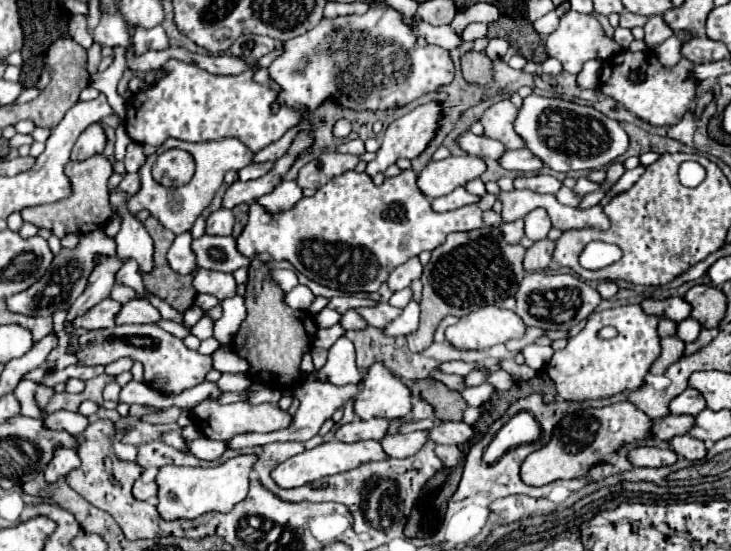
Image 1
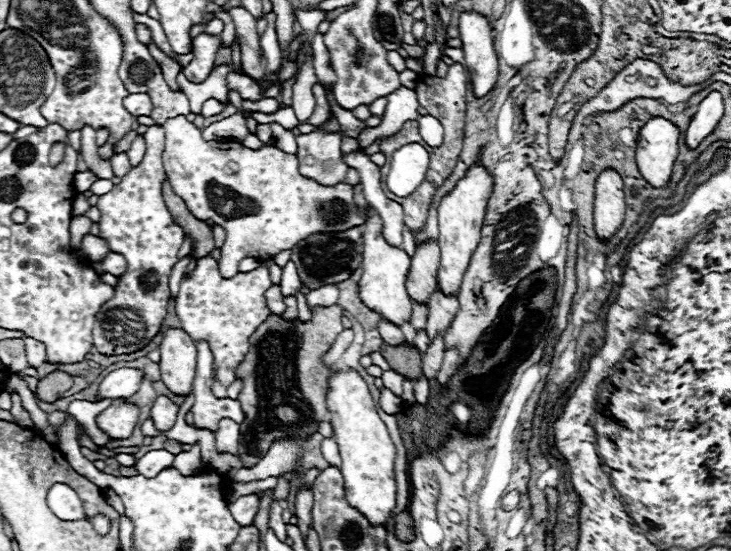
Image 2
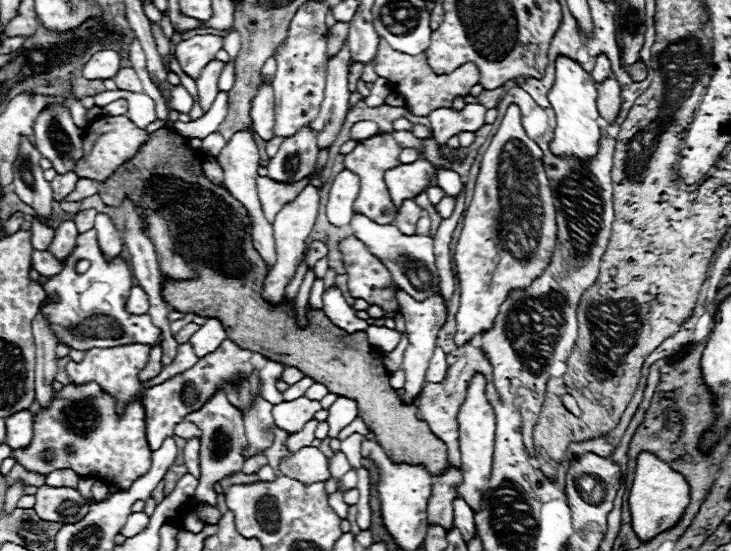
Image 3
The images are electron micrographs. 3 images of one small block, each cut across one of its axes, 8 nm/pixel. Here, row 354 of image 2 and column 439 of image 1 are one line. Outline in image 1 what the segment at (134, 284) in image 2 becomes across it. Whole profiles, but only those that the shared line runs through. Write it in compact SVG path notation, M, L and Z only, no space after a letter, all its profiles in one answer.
M430 102L414 108L406 116L394 120L382 138L382 146L376 152L376 158L368 162L366 174L376 176L384 172L398 158L416 158L436 134L436 122L440 118L440 106Z

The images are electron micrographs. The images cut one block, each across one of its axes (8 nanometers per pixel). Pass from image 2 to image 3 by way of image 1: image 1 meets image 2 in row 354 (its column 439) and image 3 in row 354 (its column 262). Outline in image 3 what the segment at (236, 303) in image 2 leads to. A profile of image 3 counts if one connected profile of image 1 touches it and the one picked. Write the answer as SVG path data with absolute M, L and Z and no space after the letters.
M224 340L216 352L200 358L190 370L186 370L186 372L178 374L176 378L172 378L172 380L148 390L146 396L144 396L148 446L152 450L160 448L164 438L174 434L174 426L180 424L186 414L200 410L216 394L218 388L224 388L226 382L234 384L234 380L238 380L242 376L248 376L252 372L250 358L252 358L250 350L240 348L232 340Z

